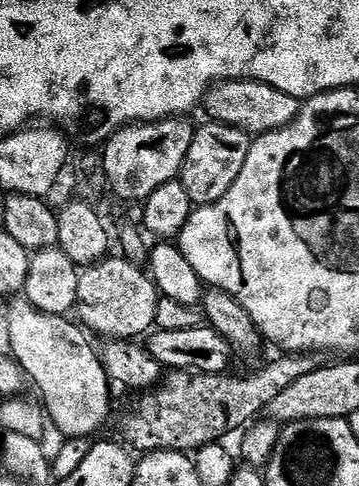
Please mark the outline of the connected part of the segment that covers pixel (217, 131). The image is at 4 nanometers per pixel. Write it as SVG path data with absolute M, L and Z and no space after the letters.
M212 120L206 123L206 126L198 125L194 129L191 148L187 148L187 156L183 160L179 175L183 192L187 192L194 208L210 206L227 196L227 188L231 188L231 184L235 184L235 176L243 172L251 141L250 135L234 126Z

